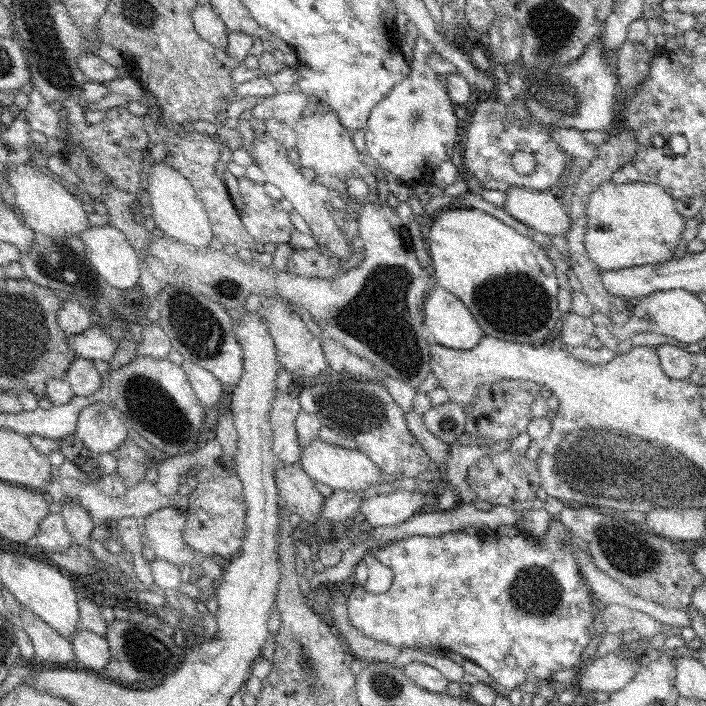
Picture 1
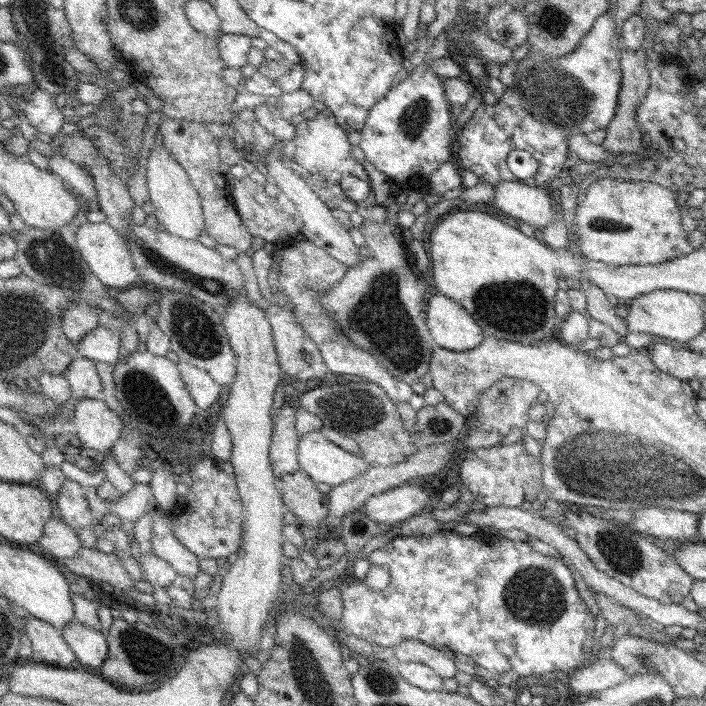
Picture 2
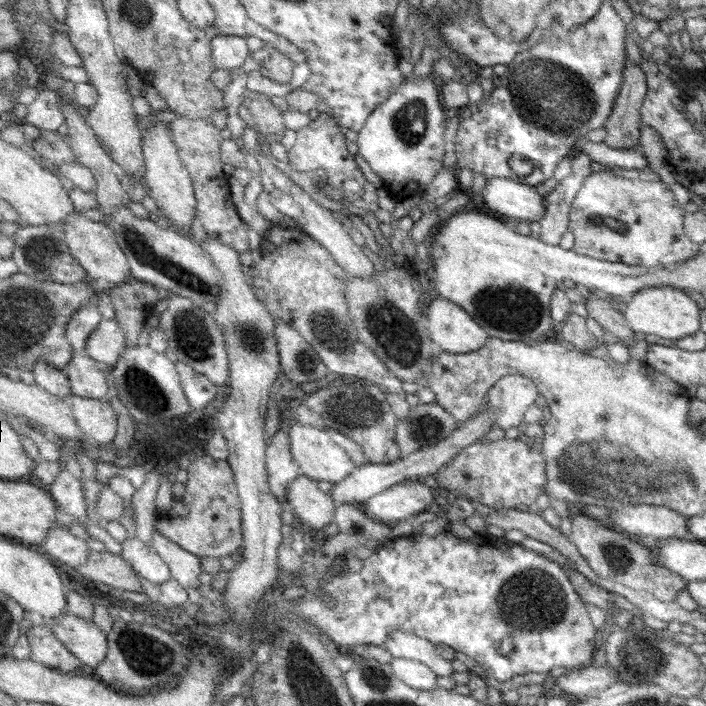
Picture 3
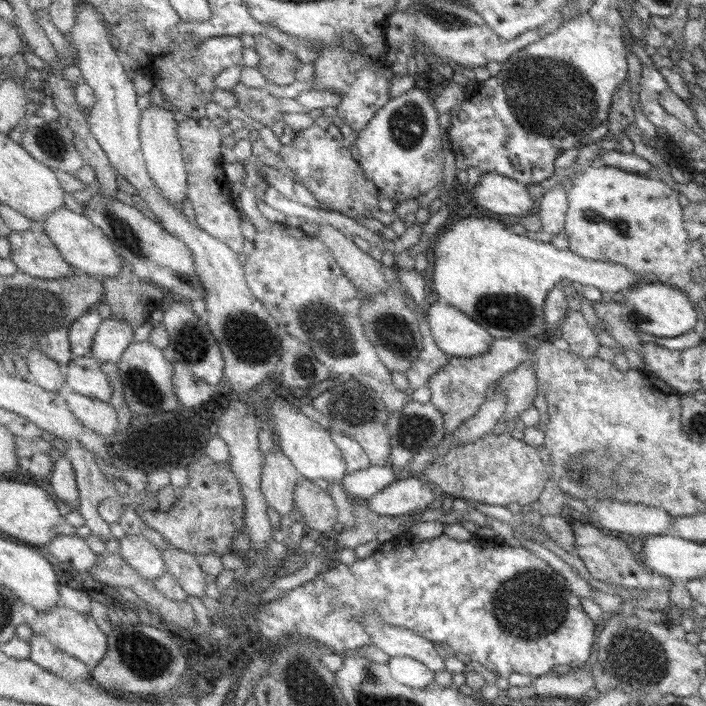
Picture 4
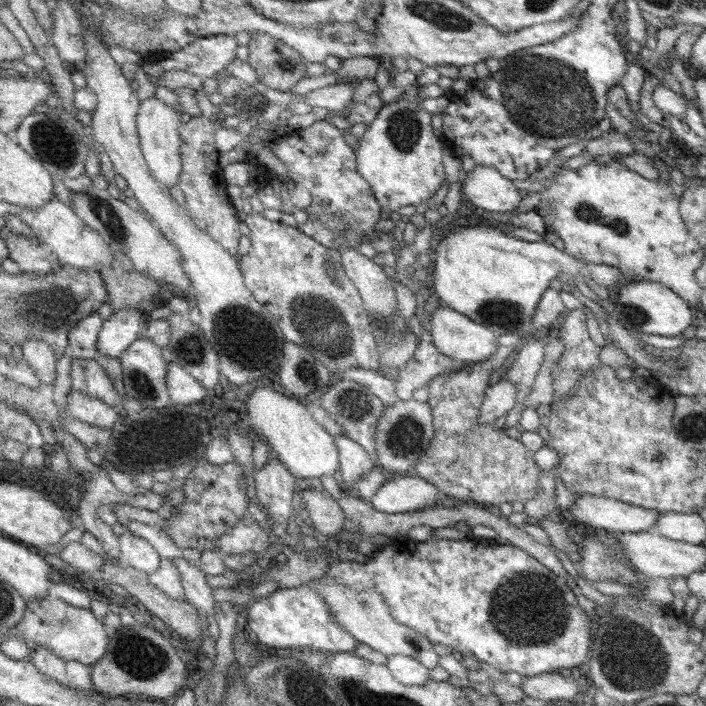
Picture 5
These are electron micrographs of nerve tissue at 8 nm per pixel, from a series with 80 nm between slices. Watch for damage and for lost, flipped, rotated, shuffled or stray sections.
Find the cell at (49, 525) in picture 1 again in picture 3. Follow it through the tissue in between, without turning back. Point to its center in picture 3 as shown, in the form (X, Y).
(63, 546)

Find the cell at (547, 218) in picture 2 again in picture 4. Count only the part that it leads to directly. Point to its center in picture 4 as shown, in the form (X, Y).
(493, 192)

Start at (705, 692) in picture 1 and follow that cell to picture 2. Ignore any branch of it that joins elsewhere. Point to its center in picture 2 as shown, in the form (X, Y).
(688, 678)

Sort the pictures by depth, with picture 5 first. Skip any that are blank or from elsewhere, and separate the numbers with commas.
5, 4, 3, 2, 1

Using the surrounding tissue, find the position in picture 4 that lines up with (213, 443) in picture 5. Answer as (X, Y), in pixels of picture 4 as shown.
(213, 443)

